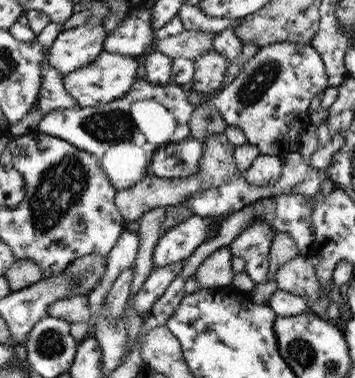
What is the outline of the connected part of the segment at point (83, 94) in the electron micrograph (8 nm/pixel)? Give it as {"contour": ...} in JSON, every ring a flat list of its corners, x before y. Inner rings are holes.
{"contour":[[103,50,90,65,63,76,63,85,79,107,91,107,121,99,138,77,139,61,135,57]]}

